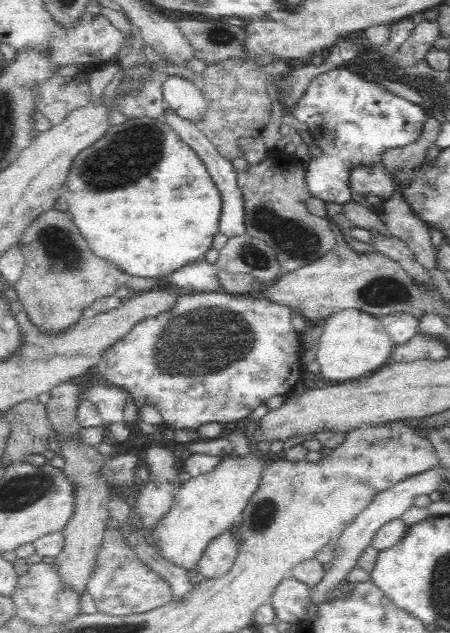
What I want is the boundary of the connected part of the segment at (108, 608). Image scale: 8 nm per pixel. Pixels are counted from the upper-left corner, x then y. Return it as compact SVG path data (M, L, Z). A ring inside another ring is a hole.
M118 528L105 532L96 557L95 570L89 576L86 587L92 594L98 611L116 616L148 612L171 601L168 583L136 556Z

